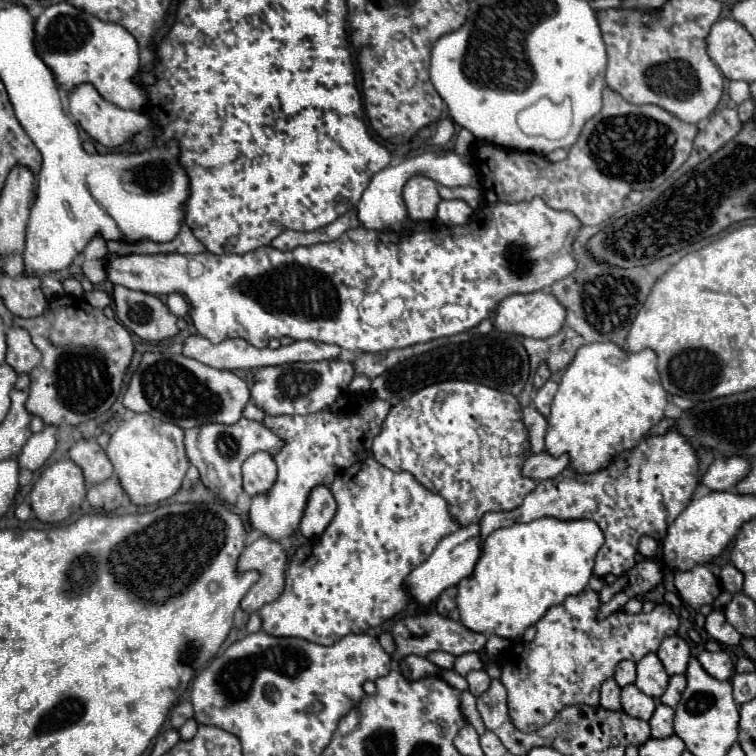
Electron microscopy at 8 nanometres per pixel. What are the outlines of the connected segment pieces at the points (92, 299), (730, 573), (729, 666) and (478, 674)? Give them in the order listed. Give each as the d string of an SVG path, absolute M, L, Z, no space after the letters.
M92 290L92 292L88 292L84 298L88 300L90 306L100 308L100 310L104 310L104 308L110 304L110 296L108 296L104 290Z
M726 564L720 572L720 584L726 592L730 594L736 594L736 592L742 592L742 586L744 586L744 576L738 568L734 568L732 564Z
M704 650L704 652L698 654L698 662L716 680L730 680L730 676L734 672L734 664L732 664L732 660L726 652L708 652L708 650Z
M472 670L472 672L468 672L468 676L466 676L466 680L468 680L468 690L478 698L488 686L490 686L490 676L484 672L484 670Z

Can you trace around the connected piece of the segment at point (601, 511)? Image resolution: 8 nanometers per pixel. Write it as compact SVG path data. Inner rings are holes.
M676 430L664 436L646 436L636 448L618 454L614 462L600 472L576 474L572 468L566 468L556 478L538 482L522 506L510 512L484 514L480 518L480 540L498 528L546 516L558 520L594 520L604 532L604 544L596 555L593 574L598 578L608 574L622 576L636 562L638 538L648 534L660 540L668 524L688 506L698 486L696 472L696 452Z

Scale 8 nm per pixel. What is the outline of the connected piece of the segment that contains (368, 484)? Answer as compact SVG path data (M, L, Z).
M372 456L342 470L330 490L338 502L332 522L320 536L306 540L306 544L294 552L288 562L288 572L284 574L284 592L272 604L258 610L266 634L304 638L328 646L348 634L364 634L370 628L378 628L408 606L410 594L404 590L404 578L432 554L444 536L460 528L458 522L450 518L442 496L426 490L408 472L392 472L384 468Z

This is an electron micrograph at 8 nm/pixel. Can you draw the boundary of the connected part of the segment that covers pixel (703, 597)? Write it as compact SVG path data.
M696 566L692 572L676 572L674 578L680 598L696 610L704 604L712 604L720 594L720 584L706 566Z

